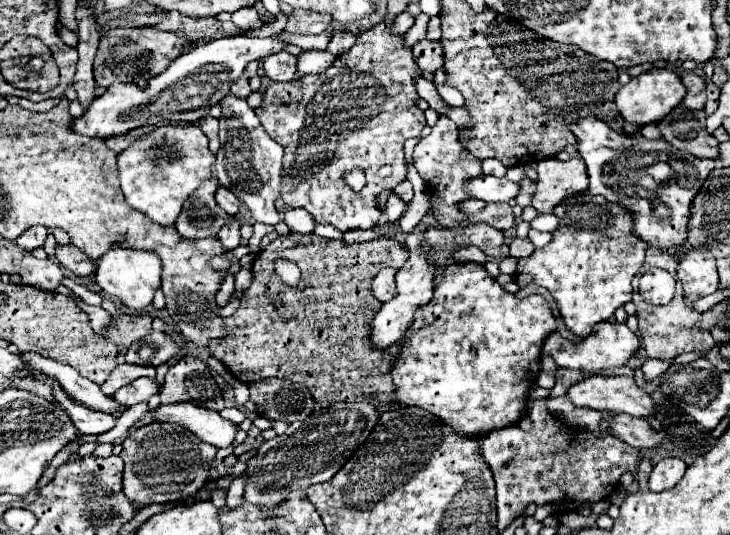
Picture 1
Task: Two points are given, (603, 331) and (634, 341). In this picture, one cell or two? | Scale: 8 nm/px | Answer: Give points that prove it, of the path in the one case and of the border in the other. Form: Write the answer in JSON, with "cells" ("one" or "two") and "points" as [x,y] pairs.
{"cells":"one","points":[[618,346]]}

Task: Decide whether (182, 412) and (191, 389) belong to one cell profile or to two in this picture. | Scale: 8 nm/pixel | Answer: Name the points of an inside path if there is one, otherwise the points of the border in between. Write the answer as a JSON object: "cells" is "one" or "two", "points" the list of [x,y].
{"cells":"two","points":[[161,403],[173,404],[178,402],[191,402],[196,406],[204,407],[210,410],[216,410],[216,412],[219,412]]}

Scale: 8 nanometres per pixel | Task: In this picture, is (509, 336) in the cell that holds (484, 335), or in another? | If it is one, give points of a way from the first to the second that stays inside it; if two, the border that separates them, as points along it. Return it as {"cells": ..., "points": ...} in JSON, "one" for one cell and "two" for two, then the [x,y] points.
{"cells":"one","points":[[496,328]]}

